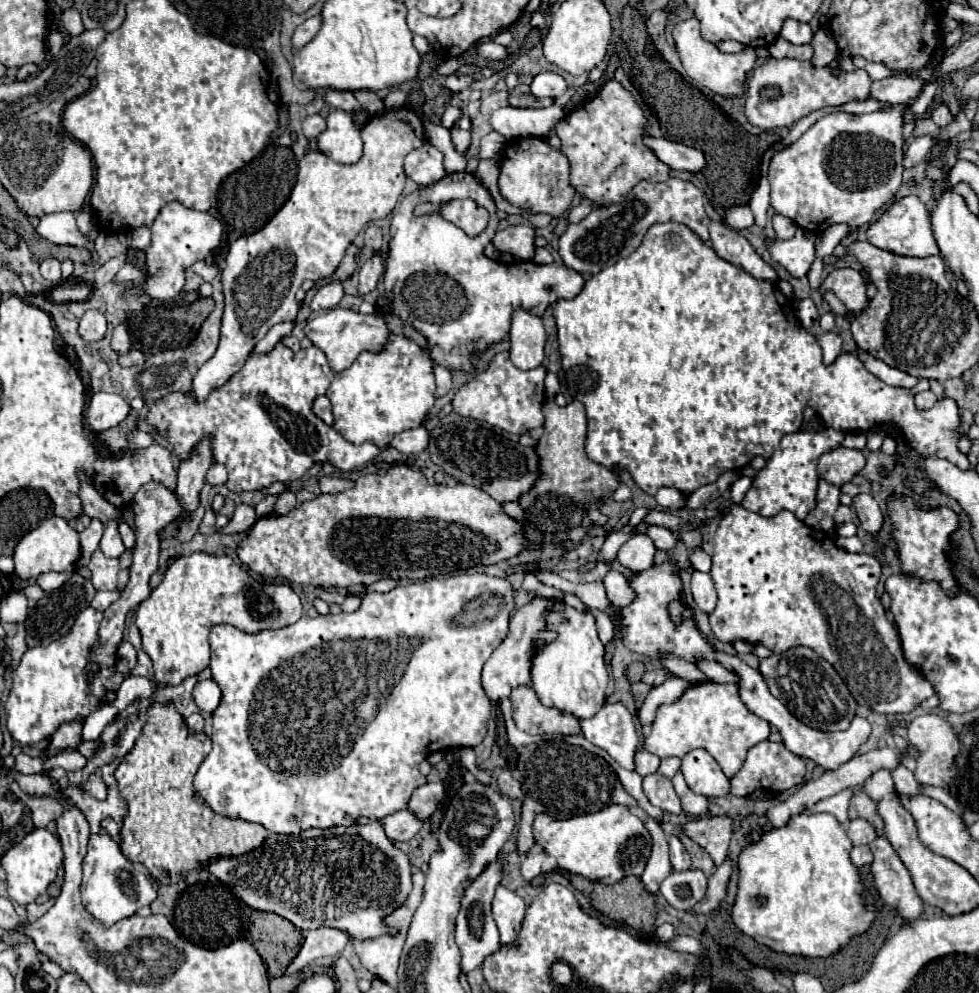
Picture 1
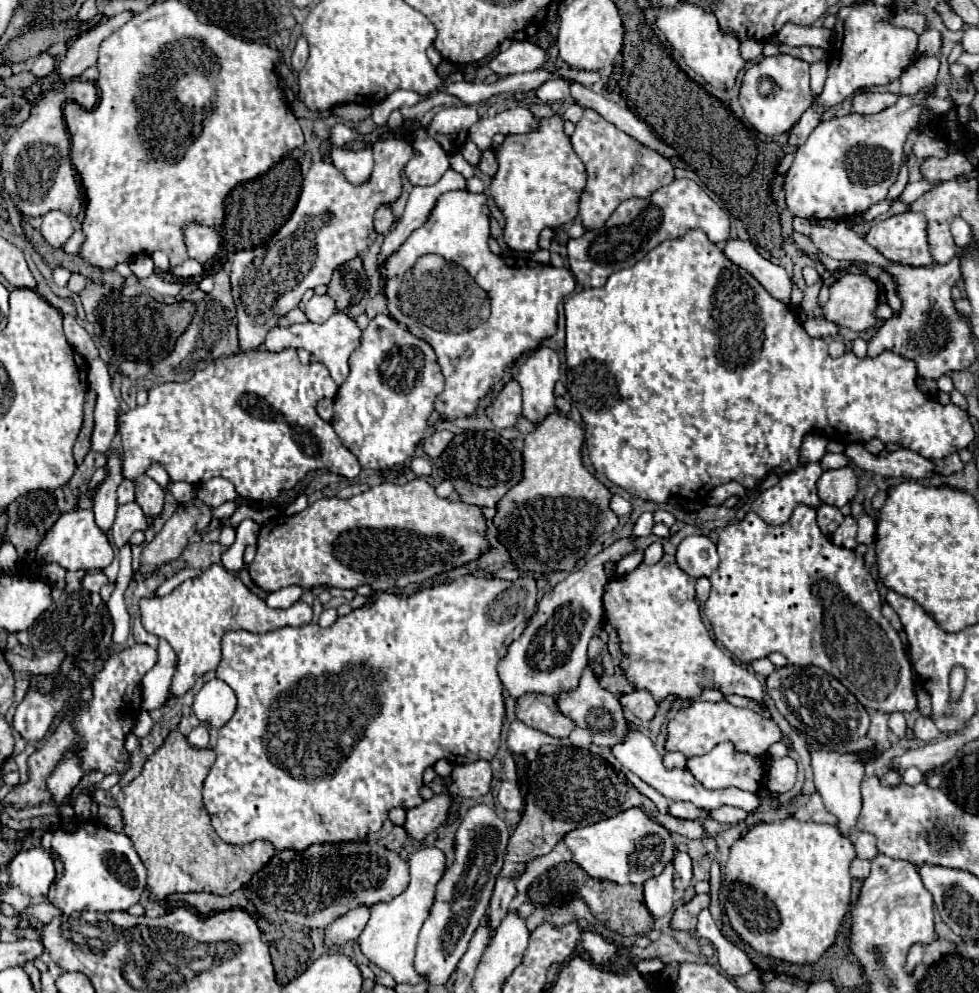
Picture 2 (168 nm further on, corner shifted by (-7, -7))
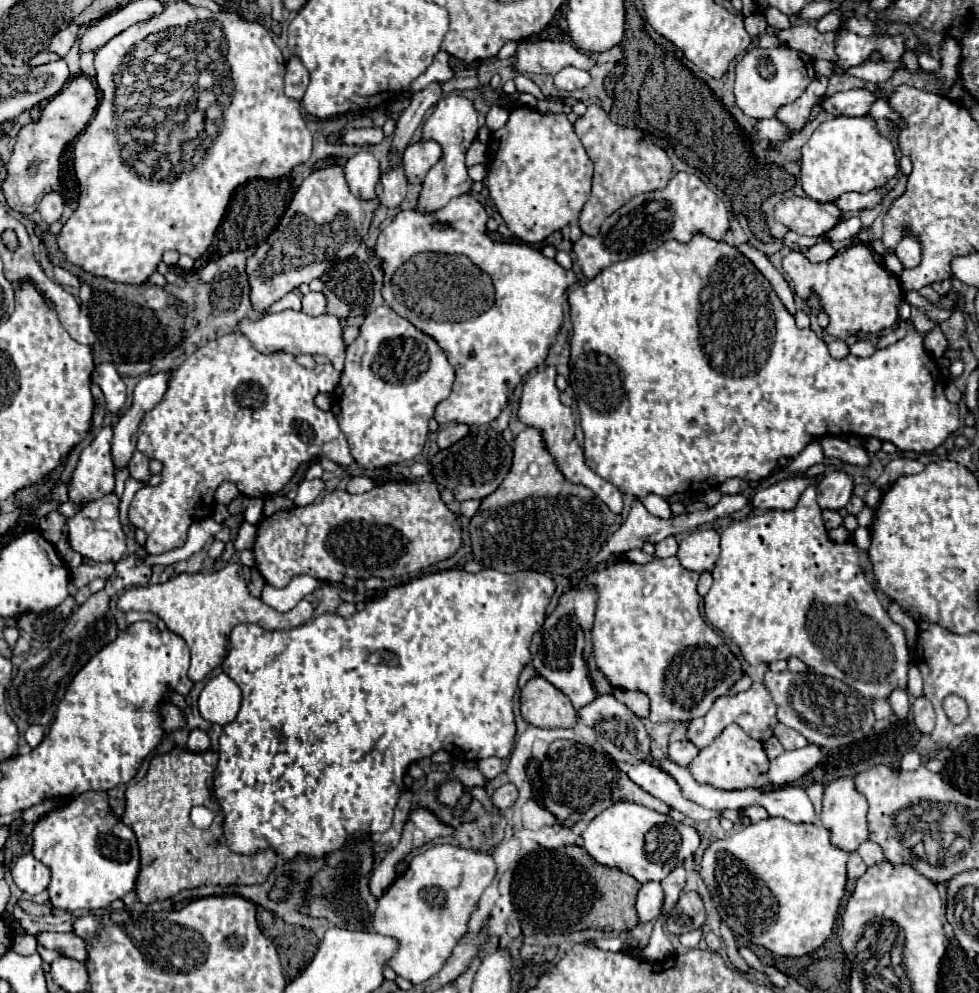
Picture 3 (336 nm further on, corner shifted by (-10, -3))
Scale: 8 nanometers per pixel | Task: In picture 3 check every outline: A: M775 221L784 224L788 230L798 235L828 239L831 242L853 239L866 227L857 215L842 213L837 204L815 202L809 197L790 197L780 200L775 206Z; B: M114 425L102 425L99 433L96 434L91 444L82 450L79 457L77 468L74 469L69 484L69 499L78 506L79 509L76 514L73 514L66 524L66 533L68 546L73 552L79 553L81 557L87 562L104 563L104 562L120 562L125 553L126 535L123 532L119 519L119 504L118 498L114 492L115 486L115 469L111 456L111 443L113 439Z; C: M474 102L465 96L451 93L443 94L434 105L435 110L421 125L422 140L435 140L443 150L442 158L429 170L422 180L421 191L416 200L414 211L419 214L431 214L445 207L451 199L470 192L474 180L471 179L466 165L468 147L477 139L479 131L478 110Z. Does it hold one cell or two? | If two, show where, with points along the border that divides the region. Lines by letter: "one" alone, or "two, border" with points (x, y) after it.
A: two, border (845, 214), (825, 235), (826, 238)
B: two, border (112, 493), (107, 493), (78, 506)
C: one

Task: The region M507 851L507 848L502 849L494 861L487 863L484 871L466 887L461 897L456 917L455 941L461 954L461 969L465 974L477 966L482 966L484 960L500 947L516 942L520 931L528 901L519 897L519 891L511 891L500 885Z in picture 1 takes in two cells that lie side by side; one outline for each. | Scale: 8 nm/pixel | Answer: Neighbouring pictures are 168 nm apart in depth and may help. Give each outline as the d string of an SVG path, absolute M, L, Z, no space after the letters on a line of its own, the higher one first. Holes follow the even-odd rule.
M507 848L502 849L494 861L487 863L484 871L481 871L481 874L466 887L461 897L459 913L456 917L455 941L461 954L461 969L465 974L477 966L482 966L489 955L502 947L500 934L493 918L492 901L495 890L501 883L507 851Z
M503 885L495 890L492 901L492 912L494 922L497 925L502 946L512 945L516 942L520 931L522 920L528 907L528 901L519 897L521 893L511 891Z

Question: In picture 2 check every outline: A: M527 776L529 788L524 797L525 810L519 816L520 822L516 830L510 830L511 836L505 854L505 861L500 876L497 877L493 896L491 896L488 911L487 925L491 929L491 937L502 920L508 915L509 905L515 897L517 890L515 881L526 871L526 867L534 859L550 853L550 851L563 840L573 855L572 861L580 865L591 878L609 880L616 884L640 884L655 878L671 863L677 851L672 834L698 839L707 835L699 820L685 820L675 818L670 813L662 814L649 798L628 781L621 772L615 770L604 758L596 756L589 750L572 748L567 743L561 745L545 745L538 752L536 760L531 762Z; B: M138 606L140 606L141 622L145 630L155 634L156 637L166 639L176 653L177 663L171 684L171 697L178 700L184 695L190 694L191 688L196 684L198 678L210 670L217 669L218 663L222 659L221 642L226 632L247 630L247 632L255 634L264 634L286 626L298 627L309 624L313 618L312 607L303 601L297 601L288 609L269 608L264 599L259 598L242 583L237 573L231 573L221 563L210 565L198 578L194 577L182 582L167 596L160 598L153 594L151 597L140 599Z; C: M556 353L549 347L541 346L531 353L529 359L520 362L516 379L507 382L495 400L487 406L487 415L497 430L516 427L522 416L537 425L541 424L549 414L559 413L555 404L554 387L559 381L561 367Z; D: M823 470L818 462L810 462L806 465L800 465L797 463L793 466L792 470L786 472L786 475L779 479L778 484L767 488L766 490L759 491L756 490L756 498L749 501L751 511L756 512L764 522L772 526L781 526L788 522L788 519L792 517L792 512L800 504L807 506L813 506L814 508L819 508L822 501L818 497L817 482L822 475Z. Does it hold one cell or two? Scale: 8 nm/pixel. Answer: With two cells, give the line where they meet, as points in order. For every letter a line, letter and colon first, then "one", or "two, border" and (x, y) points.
A: two, border (671, 834), (663, 825), (635, 806), (594, 823), (571, 829), (563, 839)
B: one
C: two, border (516, 379), (520, 388), (521, 413), (523, 415)
D: one

